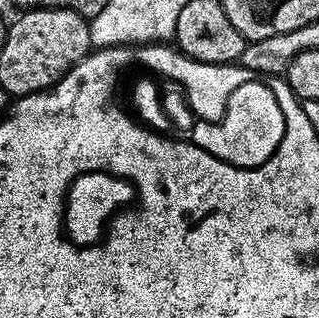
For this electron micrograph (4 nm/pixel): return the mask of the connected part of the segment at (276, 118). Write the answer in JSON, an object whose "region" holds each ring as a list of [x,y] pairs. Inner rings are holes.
{"region":[[[258,78],[246,81],[229,95],[220,121],[196,120],[194,124],[189,134],[191,143],[239,169],[255,169],[267,162],[285,133],[285,119],[276,95],[268,82]]]}

